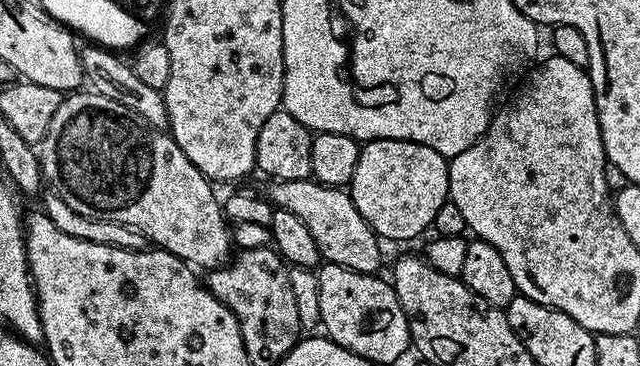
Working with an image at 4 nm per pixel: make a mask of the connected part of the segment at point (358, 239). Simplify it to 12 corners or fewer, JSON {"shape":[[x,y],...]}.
{"shape":[[309,180],[269,185],[327,264],[379,271],[380,237],[349,191]]}

